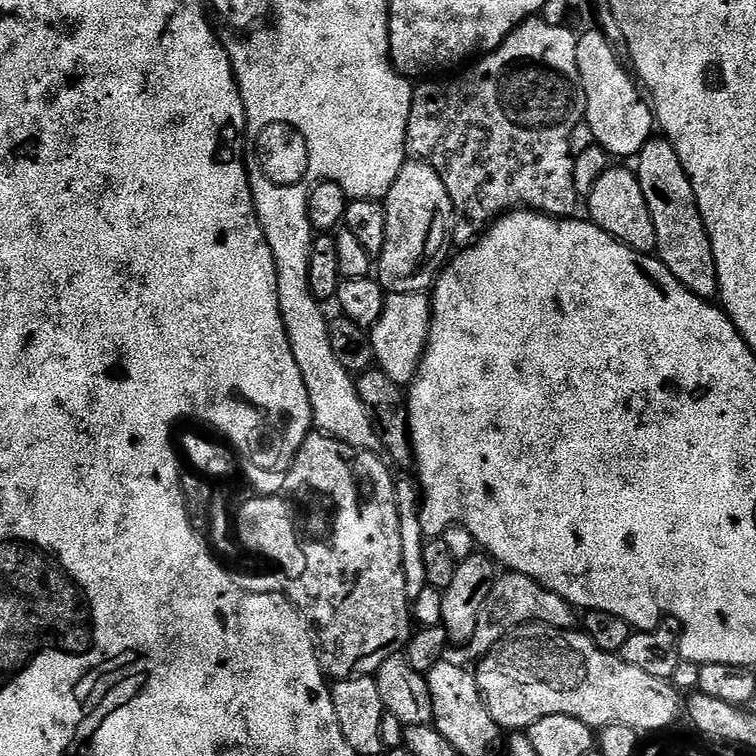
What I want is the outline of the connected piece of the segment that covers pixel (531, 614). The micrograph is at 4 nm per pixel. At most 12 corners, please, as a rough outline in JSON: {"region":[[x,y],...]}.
{"region":[[517,572],[490,590],[473,658],[529,624],[572,630],[578,612]]}

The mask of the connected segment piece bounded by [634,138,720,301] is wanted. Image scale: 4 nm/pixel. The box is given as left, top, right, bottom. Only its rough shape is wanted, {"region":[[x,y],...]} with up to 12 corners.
{"region":[[669,140],[634,171],[655,255],[698,298],[719,293],[694,186]]}

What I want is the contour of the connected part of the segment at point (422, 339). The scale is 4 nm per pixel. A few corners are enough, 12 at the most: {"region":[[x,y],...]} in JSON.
{"region":[[425,293],[385,295],[375,367],[408,386],[432,333]]}

